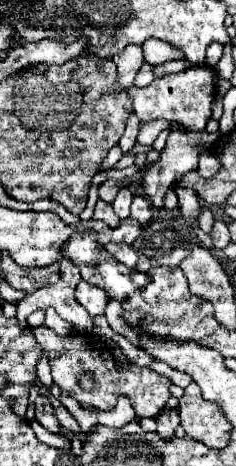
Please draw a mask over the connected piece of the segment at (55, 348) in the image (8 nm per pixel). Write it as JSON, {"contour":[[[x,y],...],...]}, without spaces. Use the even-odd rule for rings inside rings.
{"contour":[[[46,325],[32,329],[32,332],[47,357],[50,358],[54,382],[60,390],[68,392],[78,402],[86,402],[98,410],[112,410],[120,396],[130,398],[130,404],[136,410],[138,418],[156,416],[170,398],[170,378],[156,374],[150,368],[140,368],[134,364],[126,364],[124,368],[116,368],[110,348],[92,348],[92,338],[82,334],[59,336]]]}

